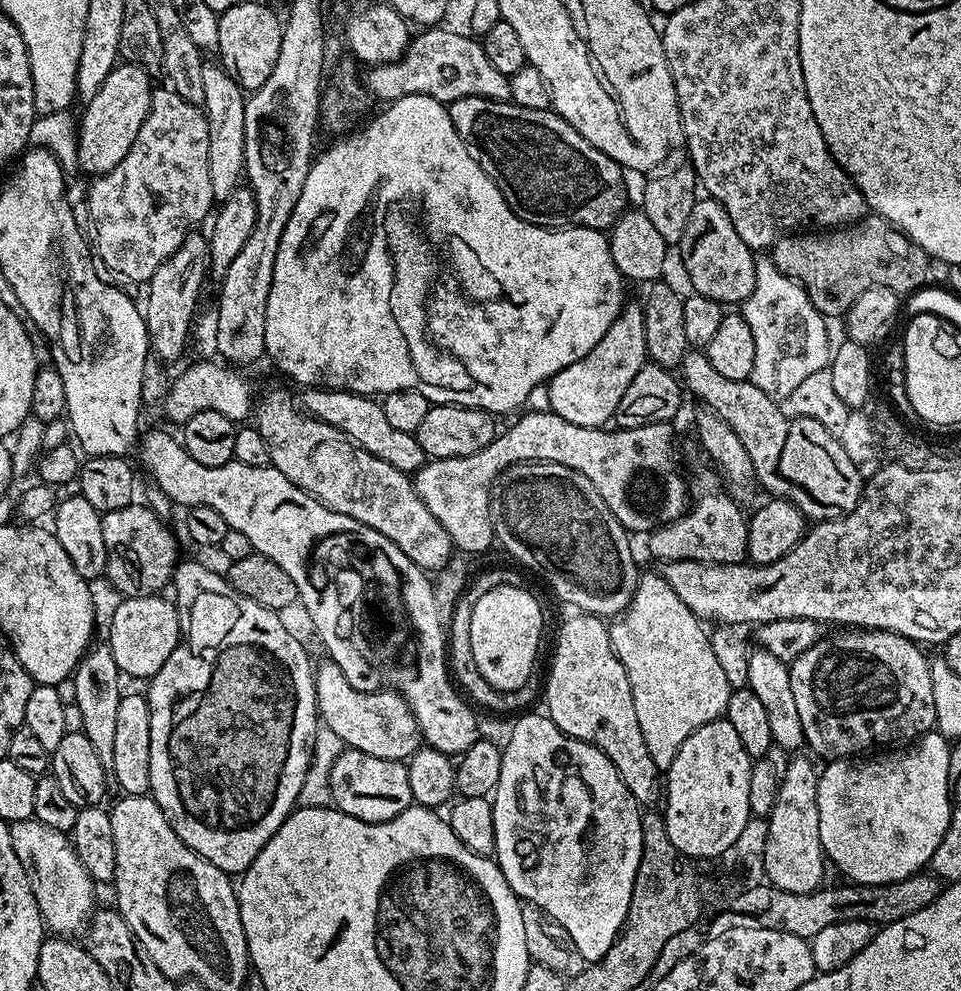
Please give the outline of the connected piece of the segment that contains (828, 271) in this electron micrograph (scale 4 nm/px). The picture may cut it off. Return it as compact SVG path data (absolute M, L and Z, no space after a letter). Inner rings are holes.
M875 214L839 228L785 234L772 245L770 255L782 274L804 287L810 302L825 318L843 317L858 294L870 290L870 286L886 286L898 294L912 294L929 283L928 253L889 220Z

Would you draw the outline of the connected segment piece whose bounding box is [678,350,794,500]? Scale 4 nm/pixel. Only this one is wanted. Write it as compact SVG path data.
M690 350L678 369L679 379L683 387L688 388L701 400L703 407L709 412L716 412L734 434L738 434L738 442L746 446L746 454L750 454L750 462L754 462L754 474L759 487L764 488L773 497L792 500L794 485L780 473L782 446L786 446L786 434L790 420L784 416L779 403L766 395L751 379L735 380L726 378L714 370L707 355L700 350Z

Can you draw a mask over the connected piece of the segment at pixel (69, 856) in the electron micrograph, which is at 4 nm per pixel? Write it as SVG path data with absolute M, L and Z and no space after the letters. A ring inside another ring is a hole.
M33 818L11 821L10 842L14 842L14 854L18 854L18 862L22 862L26 878L30 878L47 931L65 938L75 937L75 932L83 933L92 919L97 885L86 866L82 866L71 839Z

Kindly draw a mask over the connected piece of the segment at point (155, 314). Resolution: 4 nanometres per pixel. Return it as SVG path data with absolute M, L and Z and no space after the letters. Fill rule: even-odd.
M193 230L190 235L154 270L151 280L147 281L148 305L143 305L144 321L148 327L150 352L161 362L176 360L188 344L188 335L192 332L192 319L196 316L196 303L200 300L200 287L204 284L204 275L209 275L209 252L207 235L199 236Z

